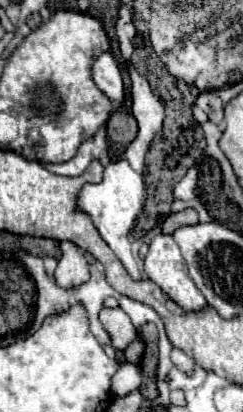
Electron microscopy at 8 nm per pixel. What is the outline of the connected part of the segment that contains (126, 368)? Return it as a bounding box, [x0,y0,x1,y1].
[111,364,141,396]

